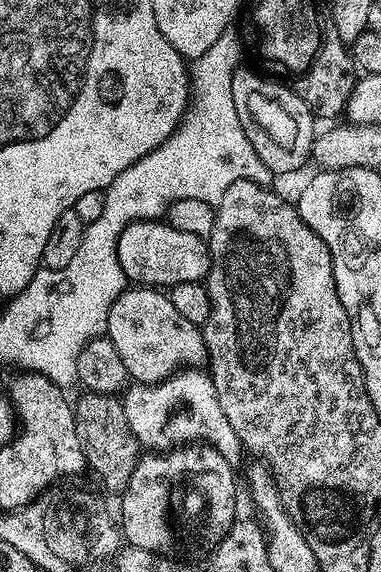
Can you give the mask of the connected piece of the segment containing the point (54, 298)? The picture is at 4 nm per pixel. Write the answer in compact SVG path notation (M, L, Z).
M226 29L204 55L193 62L190 69L190 88L192 100L178 130L160 147L156 147L148 155L131 161L130 165L120 175L116 175L113 183L104 190L104 215L86 227L84 243L80 243L80 251L68 263L66 277L54 277L54 281L46 281L46 289L54 289L50 295L50 317L54 317L54 365L46 369L46 377L52 383L69 387L78 381L78 356L80 351L94 337L105 334L108 323L108 311L112 303L128 288L128 278L118 262L118 236L133 221L152 221L161 218L173 206L175 201L183 201L189 197L203 199L221 199L232 187L232 183L243 179L254 181L257 185L265 186L266 180L271 180L272 174L264 163L260 163L260 155L252 151L252 143L248 143L248 135L244 135L244 127L240 127L240 115L236 115L236 103L232 103L232 75L240 68L238 61L242 57L242 45L234 38L235 30Z

